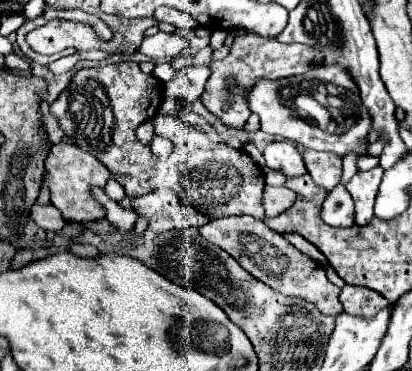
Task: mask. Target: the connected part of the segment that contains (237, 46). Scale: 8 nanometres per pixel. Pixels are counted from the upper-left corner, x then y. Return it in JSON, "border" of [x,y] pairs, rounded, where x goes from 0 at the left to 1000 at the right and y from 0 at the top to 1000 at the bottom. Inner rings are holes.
{"border":[[[597,89],[568,105],[558,143],[539,164],[515,164],[515,202],[500,224],[500,240],[485,261],[495,288],[519,305],[539,337],[553,348],[587,348],[607,315],[607,294],[597,278],[602,240],[621,224],[621,213],[684,213],[709,202],[733,202],[762,181],[786,170],[786,143],[777,132],[757,132],[752,121],[684,121],[670,105],[631,100],[621,89]]]}

